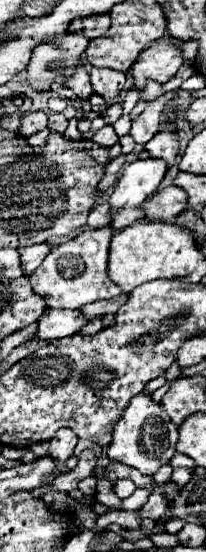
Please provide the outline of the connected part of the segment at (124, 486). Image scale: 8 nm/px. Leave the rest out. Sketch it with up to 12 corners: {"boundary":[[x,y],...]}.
{"boundary":[[131,479],[117,481],[115,495],[119,499],[133,495],[137,489]]}

